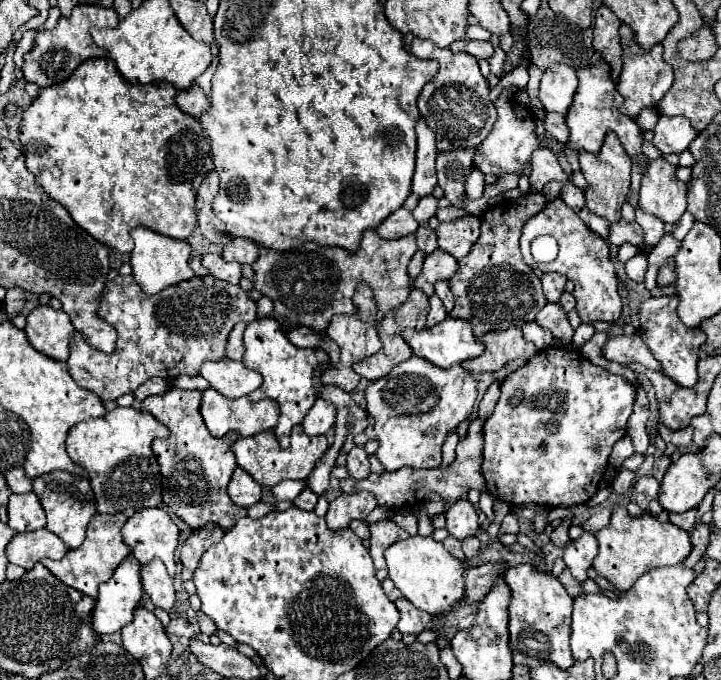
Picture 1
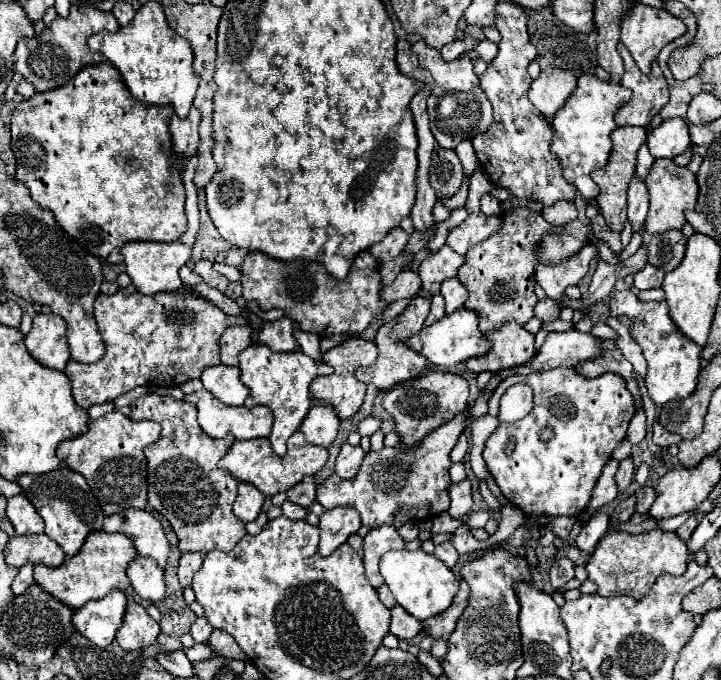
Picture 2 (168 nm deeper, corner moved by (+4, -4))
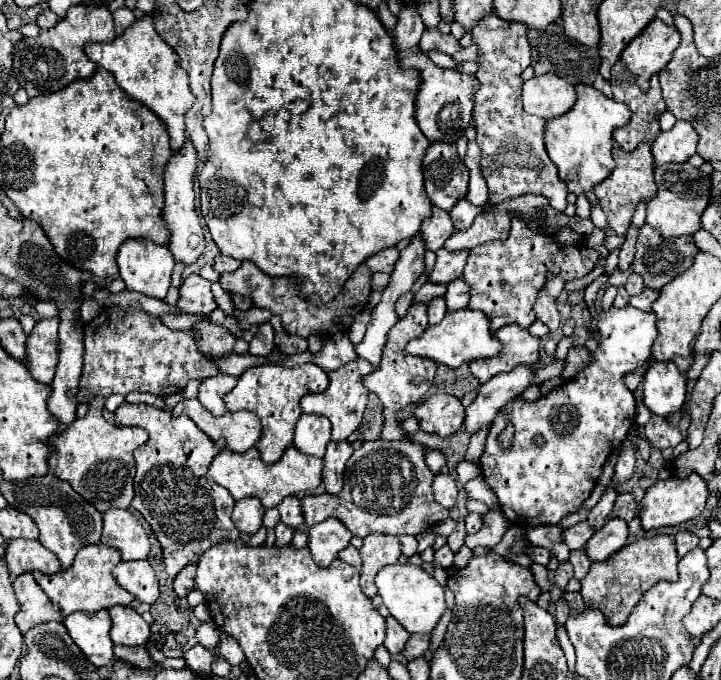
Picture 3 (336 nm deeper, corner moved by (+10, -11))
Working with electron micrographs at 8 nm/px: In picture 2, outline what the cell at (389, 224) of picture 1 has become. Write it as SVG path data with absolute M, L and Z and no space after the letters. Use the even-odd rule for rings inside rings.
M394 228L390 234L386 234L384 240L376 242L370 248L370 254L378 260L378 262L386 262L386 260L394 260L396 256L400 256L404 252L404 246L408 242L408 234L402 228Z

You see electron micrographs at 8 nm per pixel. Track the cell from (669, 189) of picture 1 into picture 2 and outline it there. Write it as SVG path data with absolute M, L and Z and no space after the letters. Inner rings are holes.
M662 158L662 160L654 160L650 174L646 176L646 188L650 194L650 212L646 218L646 230L656 234L656 232L682 228L686 224L684 212L694 210L696 206L696 198L698 198L696 176L686 166L678 166L670 158Z

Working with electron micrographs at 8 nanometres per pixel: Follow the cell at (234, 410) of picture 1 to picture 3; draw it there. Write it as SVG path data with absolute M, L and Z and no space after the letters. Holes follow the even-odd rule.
M184 399L184 413L212 439L224 439L226 447L236 453L244 453L256 445L260 439L260 419L256 413L226 413L222 417L214 417L208 409L202 407L198 399Z

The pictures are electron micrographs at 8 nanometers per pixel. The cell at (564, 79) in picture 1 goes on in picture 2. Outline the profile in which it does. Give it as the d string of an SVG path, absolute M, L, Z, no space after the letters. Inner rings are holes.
M544 68L528 88L528 100L546 116L552 118L576 88L576 76L560 68Z

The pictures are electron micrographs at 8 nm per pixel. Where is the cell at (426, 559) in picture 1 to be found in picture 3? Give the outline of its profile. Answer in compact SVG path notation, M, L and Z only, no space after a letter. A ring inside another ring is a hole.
M396 563L380 569L376 575L376 587L390 615L410 633L430 633L444 615L444 611L448 609L442 585L422 567L412 563L404 563L404 565Z

